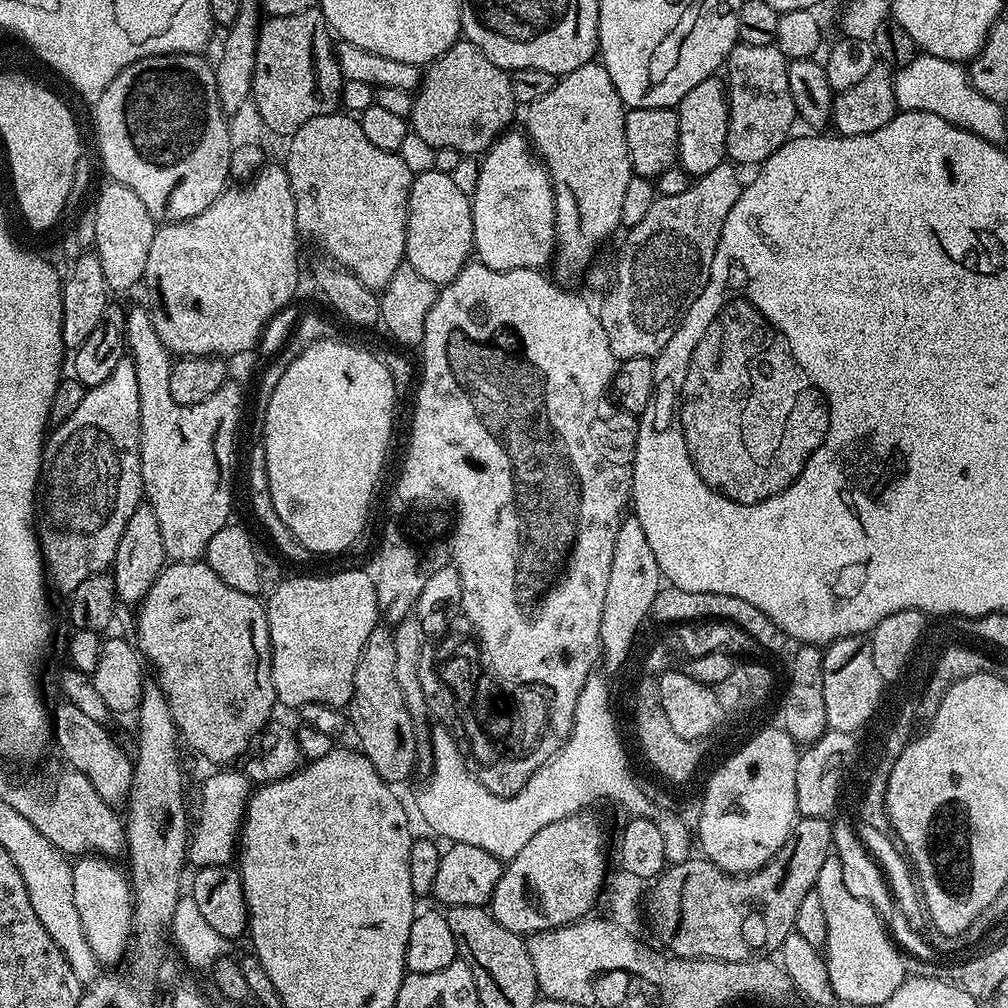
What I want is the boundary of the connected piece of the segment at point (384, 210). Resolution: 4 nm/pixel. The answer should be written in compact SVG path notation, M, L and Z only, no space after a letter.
M339 111L310 118L310 122L302 125L287 144L288 160L283 161L283 166L294 194L297 229L303 235L305 232L332 259L329 261L354 273L366 287L384 289L405 263L408 199L414 168L403 160L403 155L378 150L378 146L373 146L370 138L366 138L357 117Z

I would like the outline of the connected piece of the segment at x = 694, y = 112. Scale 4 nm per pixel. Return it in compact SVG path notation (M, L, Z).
M719 75L706 78L682 98L676 108L678 114L678 157L679 167L689 177L699 178L710 174L714 166L725 163L726 130L728 129L728 90L725 81Z

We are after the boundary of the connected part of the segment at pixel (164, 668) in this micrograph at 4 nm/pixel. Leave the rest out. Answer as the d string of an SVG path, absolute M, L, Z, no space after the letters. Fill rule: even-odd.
M182 560L169 563L160 571L137 612L140 613L136 616L134 643L151 671L152 668L156 671L154 679L170 702L170 714L183 743L185 740L198 755L216 764L212 766L239 761L273 719L272 707L278 704L272 681L272 647L268 641L265 605L256 596L226 586L207 562Z

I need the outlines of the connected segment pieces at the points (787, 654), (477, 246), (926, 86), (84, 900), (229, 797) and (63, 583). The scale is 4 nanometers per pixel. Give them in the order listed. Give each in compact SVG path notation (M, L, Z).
M664 586L654 598L650 616L652 620L661 620L664 626L700 621L724 621L736 624L746 634L752 635L768 656L769 654L781 656L784 662L791 661L798 647L798 641L790 634L786 634L786 630L782 630L782 626L775 624L769 616L762 614L758 606L745 602L743 598L734 598L734 594L710 594L702 590L682 590Z
M509 130L479 161L478 186L470 197L474 214L474 256L490 270L543 269L556 246L556 190L553 177L523 131Z
M916 54L904 68L895 69L892 81L897 109L938 114L938 118L946 118L946 122L970 130L991 144L1005 143L1005 109L1001 105L990 102L986 94L978 94L978 90L974 90L974 86L968 80L967 71L957 61Z
M85 854L72 864L72 881L74 882L74 906L78 906L78 916L82 918L82 930L86 934L86 942L90 942L90 950L94 950L97 960L104 966L116 966L120 959L124 956L124 951L129 951L130 941L133 939L134 933L132 930L132 886L126 875L125 869L120 868L111 859L105 858L99 854Z
M216 770L200 784L200 801L194 804L194 819L190 824L190 839L186 860L193 869L205 868L211 864L231 865L238 852L240 827L244 824L244 810L248 798L254 791L253 781L243 771Z
M131 359L114 366L114 374L98 386L87 389L82 403L66 422L55 425L44 442L44 458L40 461L38 507L34 517L36 539L44 554L44 567L51 587L70 594L78 582L86 582L99 572L108 572L118 550L118 538L130 522L130 514L145 499L140 465L140 403L138 374Z

